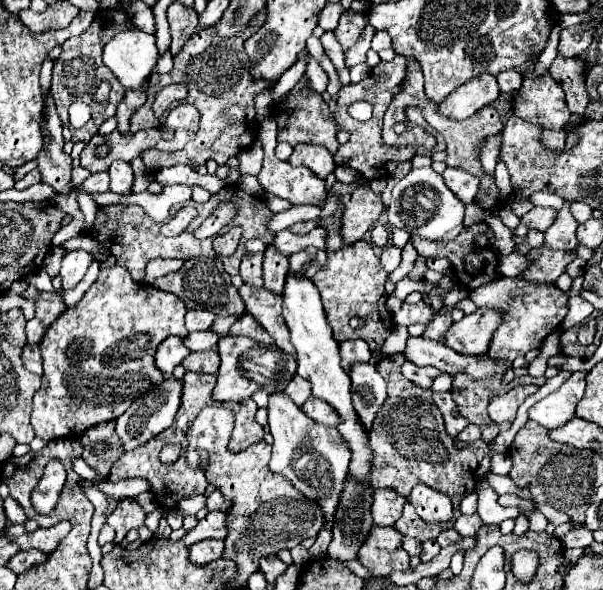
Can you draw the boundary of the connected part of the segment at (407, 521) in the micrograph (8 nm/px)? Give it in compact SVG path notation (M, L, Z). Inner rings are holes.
M388 355L377 364L380 375L388 381L388 399L384 407L378 411L378 417L374 421L372 433L370 433L370 447L372 447L372 471L370 481L374 489L394 489L398 495L410 495L412 487L418 483L424 483L440 493L446 493L452 499L454 517L440 525L440 523L424 523L414 507L410 503L404 505L402 517L396 521L396 529L402 535L408 535L416 541L428 541L436 539L440 531L452 529L454 521L460 517L460 501L476 489L476 469L478 459L472 449L456 449L452 443L452 437L444 429L442 413L432 401L432 391L424 391L420 387L414 387L404 375L400 373L400 367L404 363L404 355Z

